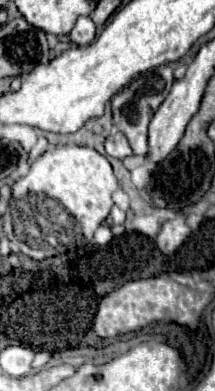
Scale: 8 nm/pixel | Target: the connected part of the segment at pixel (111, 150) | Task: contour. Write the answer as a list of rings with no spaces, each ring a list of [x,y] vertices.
[[[120,132],[114,134],[114,136],[108,136],[106,138],[106,154],[112,156],[112,158],[120,158],[120,160],[126,158],[126,156],[130,156],[132,148],[130,148],[126,136],[120,134]]]

